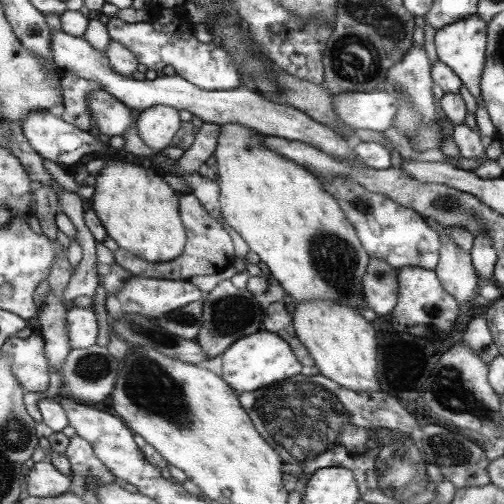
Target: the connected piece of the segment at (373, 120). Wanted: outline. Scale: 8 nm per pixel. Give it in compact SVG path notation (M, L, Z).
M386 90L342 92L332 96L332 105L350 128L383 133L395 122L398 97Z

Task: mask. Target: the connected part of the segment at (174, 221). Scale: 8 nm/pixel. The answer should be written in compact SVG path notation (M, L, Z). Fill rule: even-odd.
M111 159L97 176L93 208L121 248L148 262L163 263L179 259L187 245L187 230L178 214L176 192L146 166Z

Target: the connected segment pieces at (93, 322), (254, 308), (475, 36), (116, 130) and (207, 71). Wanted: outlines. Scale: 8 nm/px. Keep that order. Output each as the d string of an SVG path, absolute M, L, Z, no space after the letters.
M74 306L69 312L70 338L73 349L98 345L100 322L94 308Z
M222 280L212 292L208 292L208 296L203 301L203 321L200 330L194 340L197 340L198 344L202 348L202 351L206 356L209 357L208 360L214 359L215 357L222 356L222 354L239 338L246 335L254 334L262 330L260 325L263 322L263 317L265 316L265 311L260 307L258 301L251 292L245 289L238 289L233 286L231 280Z
M474 14L468 19L458 20L454 24L447 24L446 27L438 29L435 33L435 46L440 61L454 71L454 74L460 78L464 86L474 96L478 108L475 112L476 125L481 136L496 137L496 128L491 121L490 115L486 110L484 99L482 98L482 89L480 80L483 76L484 60L487 60L486 48L486 21Z
M95 89L88 99L99 130L109 137L124 137L130 126L137 124L134 111L111 92Z
M166 13L163 16L158 16L155 21L150 22L137 22L128 23L128 20L120 20L118 18L111 19L109 23L110 32L115 40L122 41L134 54L136 54L136 60L140 64L144 64L150 70L155 70L159 74L166 66L173 66L176 75L184 77L186 80L191 81L198 88L212 90L234 90L234 88L240 87L242 80L240 80L240 74L237 66L232 64L232 58L228 56L226 50L220 50L218 46L206 46L206 43L198 42L194 36L192 36L192 28L190 24L186 22L184 14L172 15Z

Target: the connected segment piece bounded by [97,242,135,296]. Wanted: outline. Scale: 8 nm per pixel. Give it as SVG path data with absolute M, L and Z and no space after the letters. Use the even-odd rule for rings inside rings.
M98 242L99 276L102 287L105 287L108 296L122 291L135 278L130 269L124 268L116 260L116 252L112 252L104 242Z

